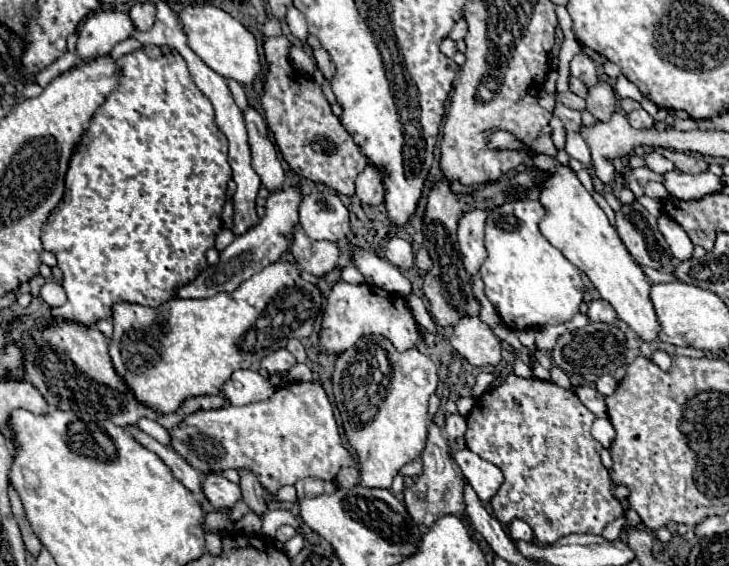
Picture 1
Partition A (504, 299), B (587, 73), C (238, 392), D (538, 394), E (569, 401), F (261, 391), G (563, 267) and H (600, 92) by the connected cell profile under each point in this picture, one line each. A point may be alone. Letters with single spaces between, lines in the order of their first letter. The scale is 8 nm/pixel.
A G
B
C F
D E
H

